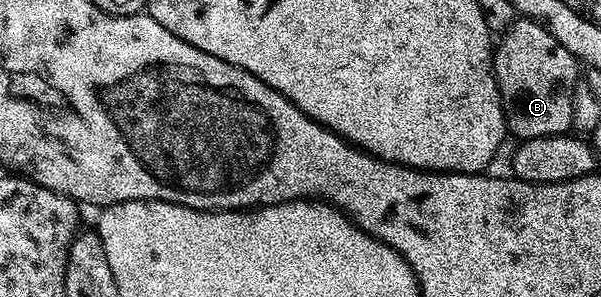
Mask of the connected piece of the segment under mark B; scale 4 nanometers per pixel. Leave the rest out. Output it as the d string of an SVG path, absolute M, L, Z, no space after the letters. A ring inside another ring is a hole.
M520 16L512 21L508 29L504 29L498 38L497 44L493 49L493 68L495 71L495 82L499 88L499 94L503 100L503 114L507 120L507 132L513 138L519 141L528 141L529 139L537 139L538 137L558 137L566 134L572 128L571 120L573 119L573 95L575 94L576 85L581 81L581 62L578 57L573 56L555 36L547 30L546 25L542 25L540 21L532 21L530 17Z

